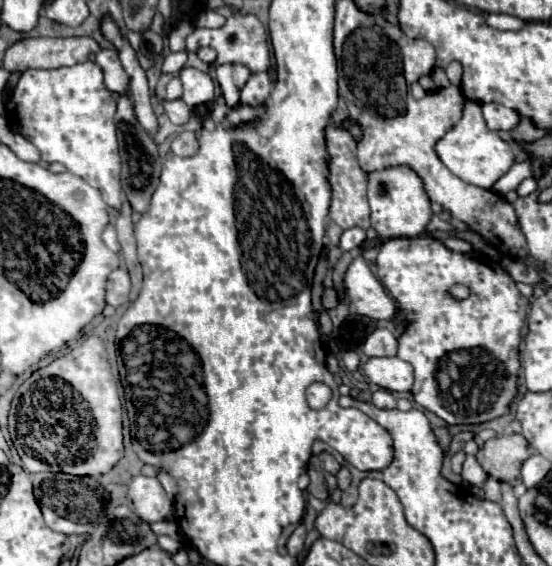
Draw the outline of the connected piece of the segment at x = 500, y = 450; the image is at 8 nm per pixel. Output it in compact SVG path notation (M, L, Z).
M510 434L488 440L478 452L478 458L488 476L500 482L508 482L510 486L516 486L522 482L520 466L532 454L534 450L528 446L522 434Z

